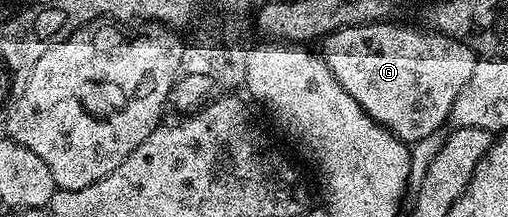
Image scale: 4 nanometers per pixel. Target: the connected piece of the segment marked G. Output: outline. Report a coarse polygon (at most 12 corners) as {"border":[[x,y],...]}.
{"border":[[341,28],[321,56],[378,126],[440,133],[475,75],[464,42]]}

